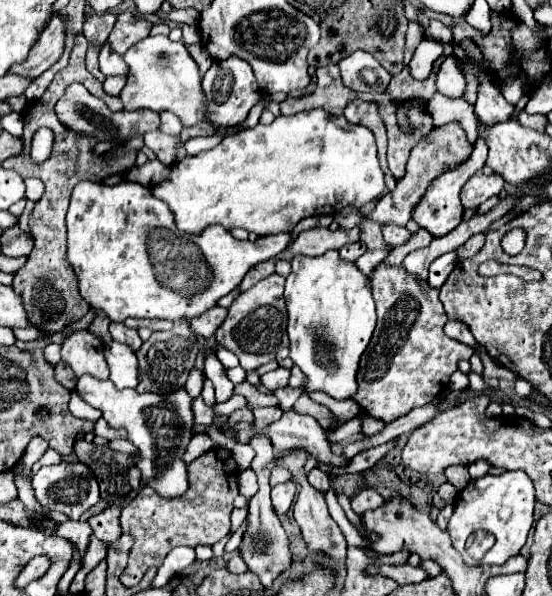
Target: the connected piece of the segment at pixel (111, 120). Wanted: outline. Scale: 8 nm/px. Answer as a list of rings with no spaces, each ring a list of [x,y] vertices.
[[[73,83],[67,87],[65,95],[57,101],[55,105],[55,113],[59,117],[59,121],[63,121],[63,125],[71,127],[73,131],[83,131],[83,133],[93,133],[99,137],[99,141],[103,139],[109,139],[109,137],[117,137],[117,139],[123,139],[123,141],[129,141],[131,137],[135,135],[145,135],[147,131],[157,131],[161,127],[161,121],[159,121],[159,115],[155,111],[109,111],[107,105],[93,97],[83,85],[79,83]]]

